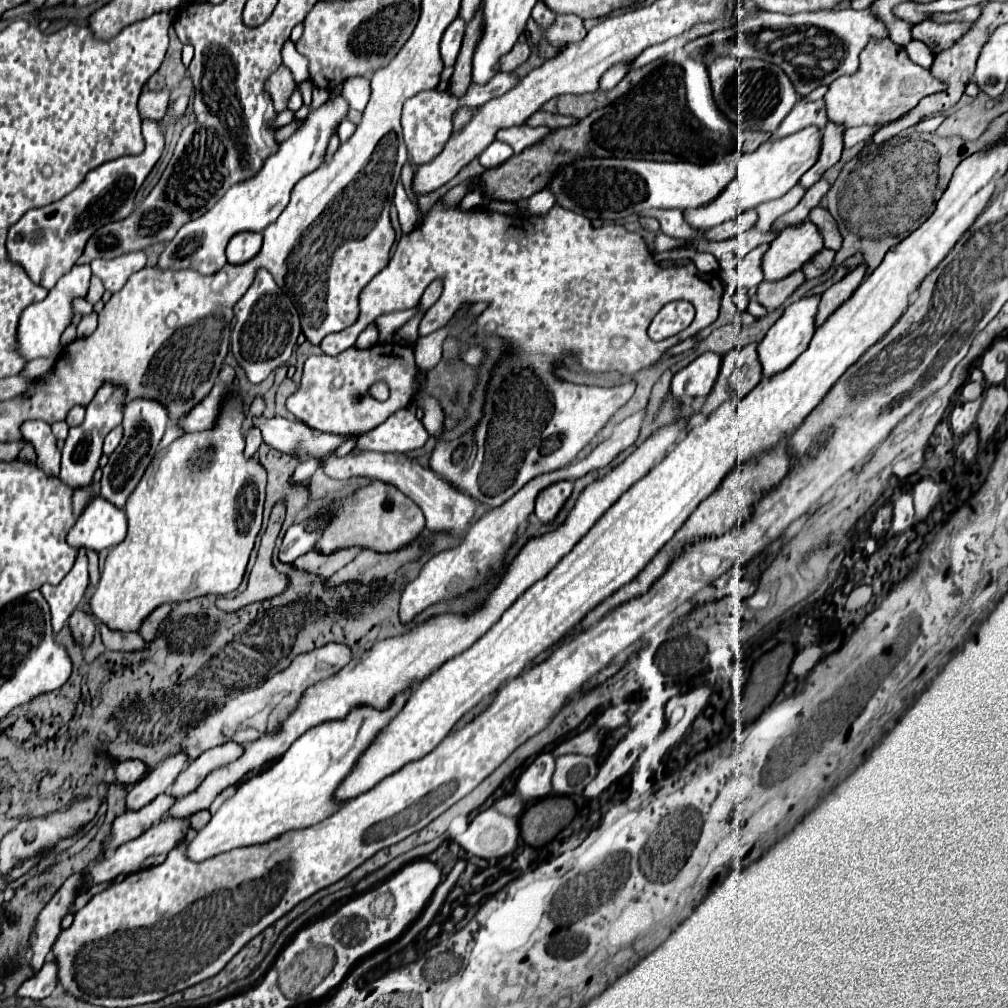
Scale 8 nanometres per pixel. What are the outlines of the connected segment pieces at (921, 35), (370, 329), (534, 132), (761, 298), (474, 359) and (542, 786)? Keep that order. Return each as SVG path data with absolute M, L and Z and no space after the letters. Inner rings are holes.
M924 20L914 26L912 38L922 40L924 44L930 46L932 52L944 50L952 46L972 24L936 24L932 20Z
M372 322L372 324L368 324L368 326L364 328L364 332L358 336L356 348L370 348L370 346L374 346L374 344L378 342L378 338L380 338L380 330L378 330L376 322Z
M512 126L512 128L504 128L496 134L496 140L506 142L508 146L512 146L514 154L520 154L524 148L532 148L534 144L542 142L548 134L552 134L552 128L548 126L538 126L538 128L530 128L530 126Z
M800 270L788 274L782 280L776 282L760 282L756 288L756 298L766 310L778 308L800 284L804 282L804 274Z
M470 348L470 350L466 350L464 354L462 354L462 360L466 362L466 364L470 364L470 366L478 366L480 362L482 362L482 356L484 356L484 352L482 352L482 348Z
M542 752L536 760L518 776L514 794L524 800L540 800L552 794L550 776L554 772L554 756L550 752Z

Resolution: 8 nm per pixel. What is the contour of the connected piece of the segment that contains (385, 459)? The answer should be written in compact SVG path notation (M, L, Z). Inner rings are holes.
M358 452L358 454L348 454L348 456L334 456L328 454L322 458L324 470L330 478L338 478L338 480L348 480L352 476L370 476L372 480L384 480L388 484L396 484L396 488L400 488L406 496L410 496L424 512L426 516L426 526L434 532L458 532L460 536L466 532L472 516L474 516L474 500L454 488L452 484L448 484L448 480L440 478L436 472L408 460L404 454L382 454L382 452Z

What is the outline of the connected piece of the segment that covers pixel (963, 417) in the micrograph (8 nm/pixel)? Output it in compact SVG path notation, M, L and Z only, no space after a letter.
M982 398L978 400L958 400L950 412L950 428L952 432L960 438L964 436L976 422L976 414L980 410L980 404L982 404Z

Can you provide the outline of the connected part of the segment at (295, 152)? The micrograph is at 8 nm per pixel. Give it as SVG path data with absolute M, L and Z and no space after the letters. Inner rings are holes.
M336 96L334 100L322 104L318 110L312 110L308 114L308 118L304 120L304 124L288 140L284 140L280 144L278 152L274 152L266 160L266 164L264 164L262 172L258 172L258 176L232 186L206 214L184 224L178 230L178 236L172 242L168 242L166 248L162 250L156 266L160 270L190 268L204 276L216 274L226 264L224 250L226 250L228 240L234 234L244 232L244 230L262 232L268 224L272 224L282 214L282 210L288 206L294 184L300 178L304 178L306 174L314 172L322 164L328 140L330 140L334 128L342 122L342 118L346 114L348 114L348 104L342 96Z

